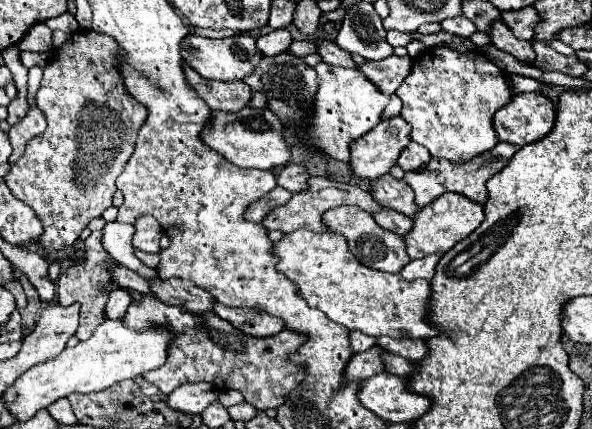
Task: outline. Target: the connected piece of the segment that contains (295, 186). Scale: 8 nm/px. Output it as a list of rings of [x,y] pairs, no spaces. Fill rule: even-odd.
[[[286,164],[278,176],[278,186],[290,190],[292,194],[306,192],[310,182],[310,172],[306,166],[300,164]]]

